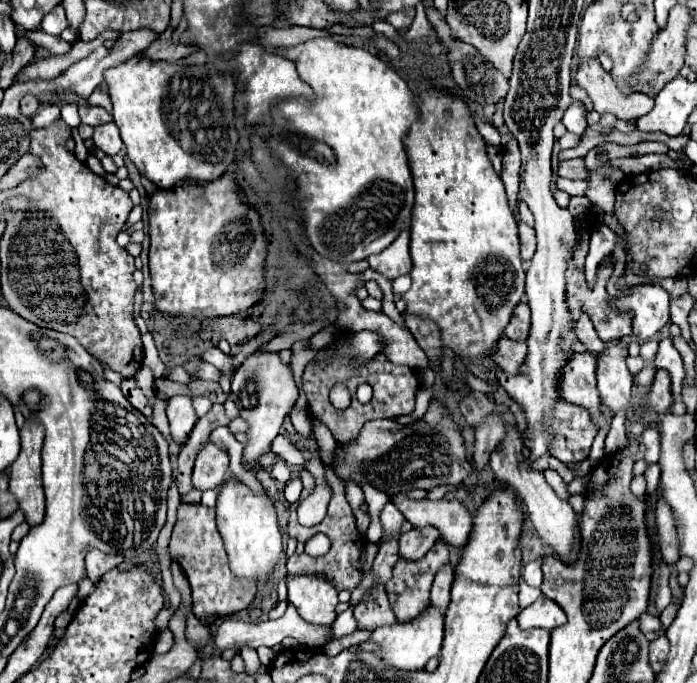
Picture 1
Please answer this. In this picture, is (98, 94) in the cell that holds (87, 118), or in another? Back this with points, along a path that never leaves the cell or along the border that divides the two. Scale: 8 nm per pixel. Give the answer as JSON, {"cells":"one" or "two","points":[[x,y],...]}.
{"cells":"two","points":[[86,102],[86,104],[89,106],[105,108],[105,110],[107,110],[107,112],[111,114]]}

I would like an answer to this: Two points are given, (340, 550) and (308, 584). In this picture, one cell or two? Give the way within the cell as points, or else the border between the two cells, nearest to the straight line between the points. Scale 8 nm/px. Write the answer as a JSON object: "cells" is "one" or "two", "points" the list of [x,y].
{"cells":"two","points":[[287,576],[301,576],[304,574],[324,575],[325,579],[328,579],[330,581],[330,584],[332,584],[332,586],[337,591],[339,591]]}

